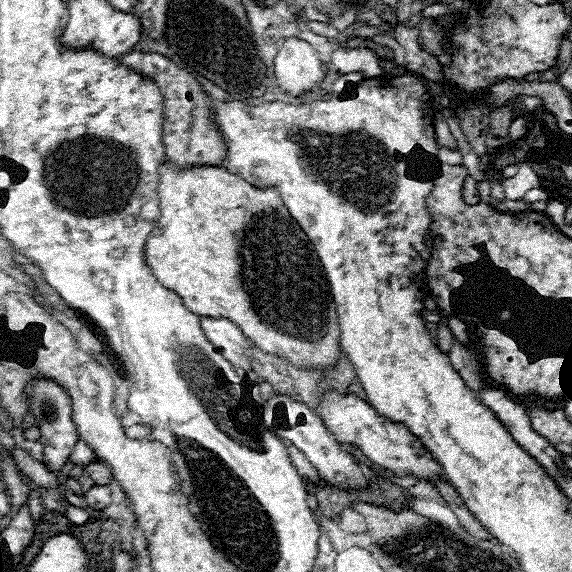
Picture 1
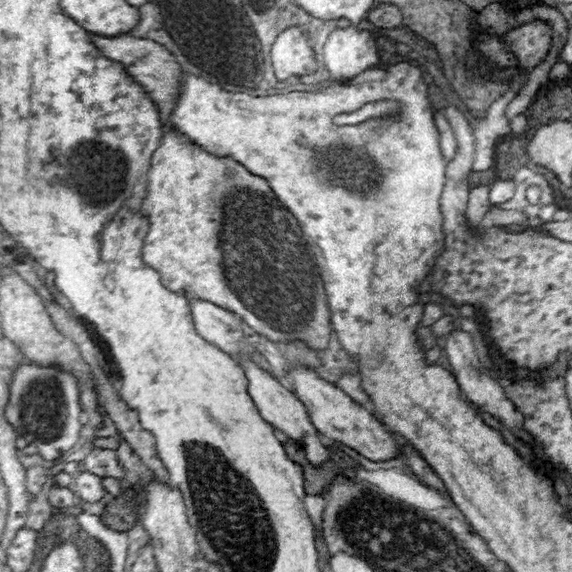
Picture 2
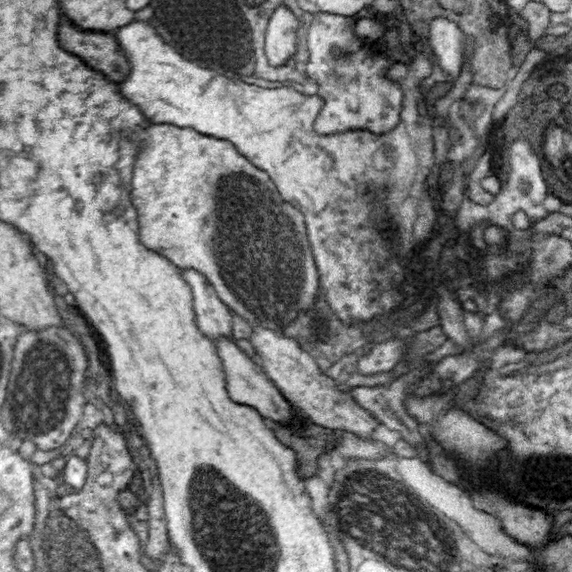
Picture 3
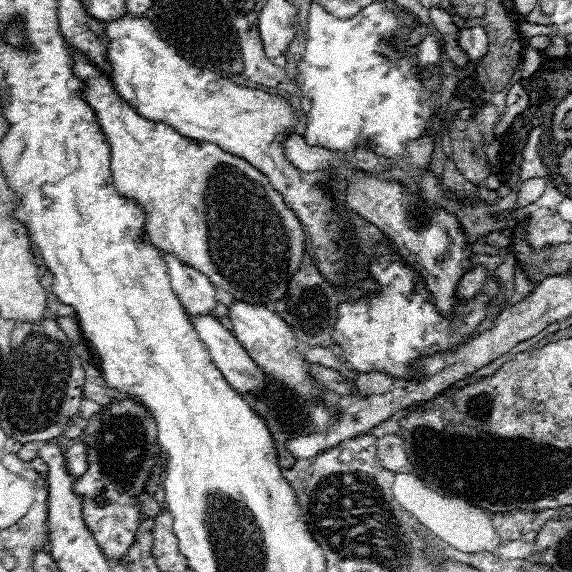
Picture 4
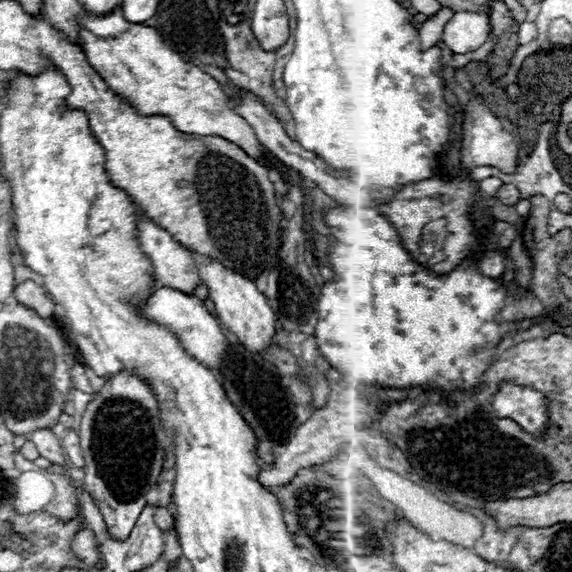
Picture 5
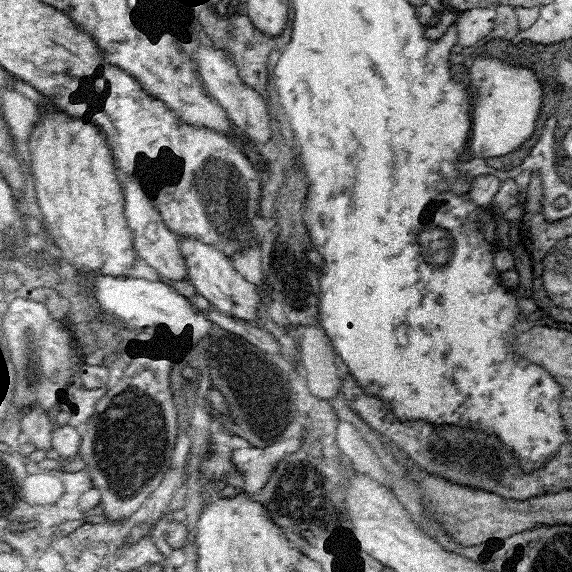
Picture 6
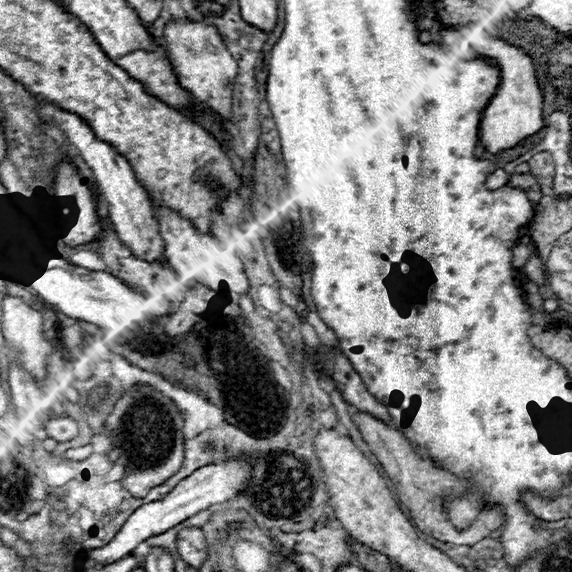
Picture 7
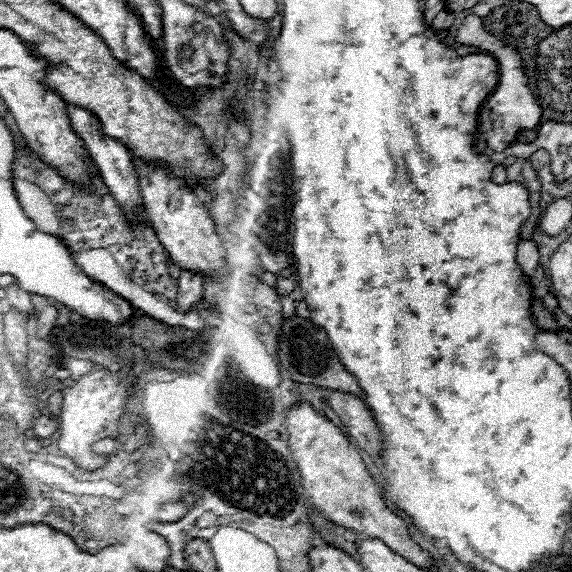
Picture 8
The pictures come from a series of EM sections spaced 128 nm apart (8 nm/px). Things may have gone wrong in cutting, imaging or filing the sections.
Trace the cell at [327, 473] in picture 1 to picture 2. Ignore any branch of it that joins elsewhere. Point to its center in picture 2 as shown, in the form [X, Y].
[280, 407]

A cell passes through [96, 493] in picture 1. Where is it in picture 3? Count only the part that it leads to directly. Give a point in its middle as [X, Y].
[76, 472]

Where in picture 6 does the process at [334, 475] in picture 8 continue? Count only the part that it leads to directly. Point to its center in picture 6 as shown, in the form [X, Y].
[383, 528]

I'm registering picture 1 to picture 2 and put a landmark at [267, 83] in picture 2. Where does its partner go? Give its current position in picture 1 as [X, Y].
[265, 81]

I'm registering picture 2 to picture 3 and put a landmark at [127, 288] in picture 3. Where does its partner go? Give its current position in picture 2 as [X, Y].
[126, 293]

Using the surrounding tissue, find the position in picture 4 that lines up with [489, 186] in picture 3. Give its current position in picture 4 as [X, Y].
[491, 184]

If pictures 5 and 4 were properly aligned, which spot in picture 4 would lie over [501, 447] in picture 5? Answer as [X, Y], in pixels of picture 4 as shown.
[502, 449]

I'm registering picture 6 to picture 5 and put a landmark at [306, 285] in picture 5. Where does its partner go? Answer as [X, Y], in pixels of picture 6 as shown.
[314, 290]

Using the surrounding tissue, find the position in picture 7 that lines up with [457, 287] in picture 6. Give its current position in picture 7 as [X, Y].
[462, 282]

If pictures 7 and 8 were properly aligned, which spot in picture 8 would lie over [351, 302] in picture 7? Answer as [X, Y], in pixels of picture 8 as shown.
[348, 302]

